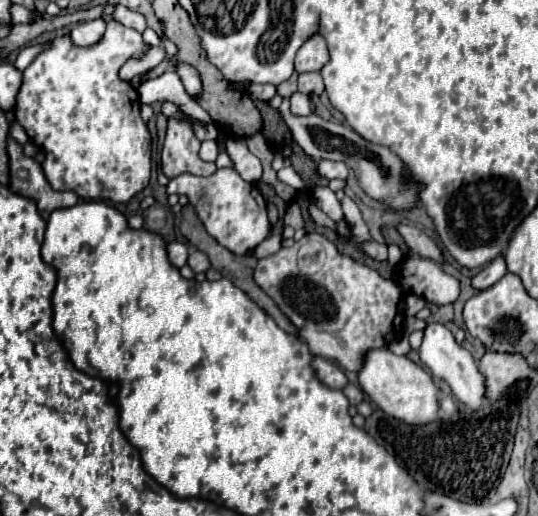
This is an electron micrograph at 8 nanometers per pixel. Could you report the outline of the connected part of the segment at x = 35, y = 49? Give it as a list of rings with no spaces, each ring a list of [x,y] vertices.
[[[46,41],[46,43],[36,43],[36,45],[28,45],[28,47],[24,47],[20,53],[18,53],[18,59],[16,59],[16,67],[20,69],[20,71],[24,71],[36,57],[38,57],[38,53],[42,53],[44,49],[48,49],[50,47],[50,43],[52,41]]]

